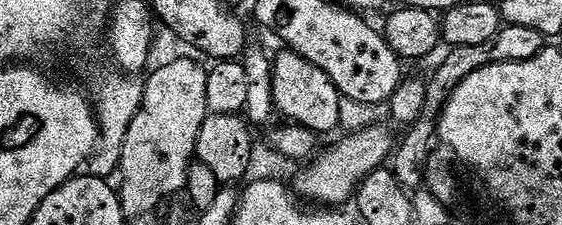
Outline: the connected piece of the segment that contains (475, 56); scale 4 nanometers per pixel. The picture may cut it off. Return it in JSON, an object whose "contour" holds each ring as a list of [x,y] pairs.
{"contour":[[[505,25],[490,40],[483,44],[470,44],[469,46],[453,46],[447,52],[448,55],[440,62],[440,67],[433,72],[432,78],[427,79],[426,88],[426,108],[422,108],[422,116],[418,118],[415,124],[407,127],[404,139],[399,139],[394,153],[390,159],[390,169],[401,186],[409,192],[415,192],[425,185],[428,177],[428,164],[434,157],[432,151],[432,141],[435,143],[438,138],[438,127],[440,124],[440,112],[443,106],[448,103],[448,97],[478,68],[486,68],[490,64],[499,62],[524,62],[528,58],[533,58],[540,53],[542,46],[538,44],[538,36],[533,30],[518,28],[517,26]]]}

